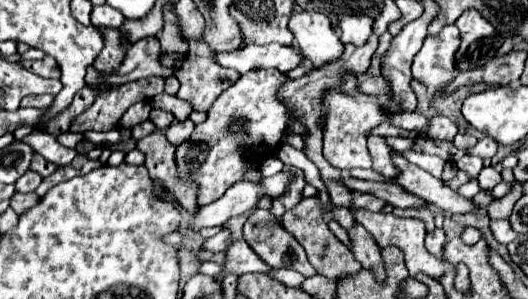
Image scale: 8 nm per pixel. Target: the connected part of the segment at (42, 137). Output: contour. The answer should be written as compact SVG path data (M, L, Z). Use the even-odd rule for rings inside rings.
M33 130L23 142L29 144L35 152L39 152L45 160L49 160L57 166L67 166L75 158L75 150L61 146L55 136L45 134L41 130Z

